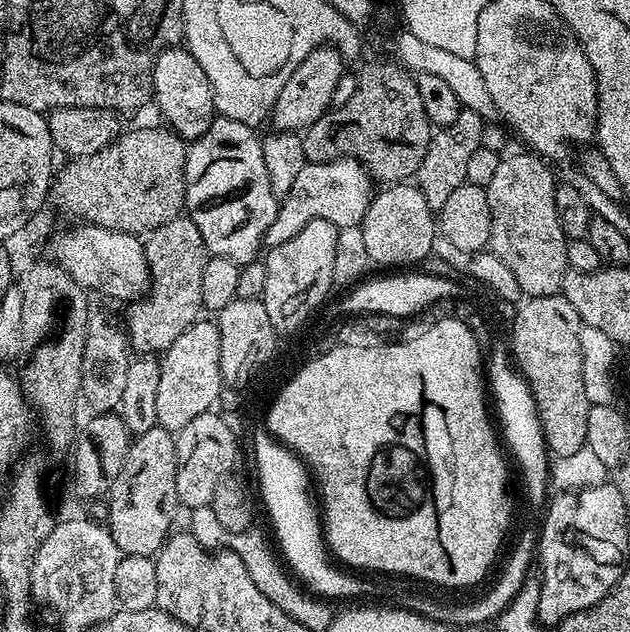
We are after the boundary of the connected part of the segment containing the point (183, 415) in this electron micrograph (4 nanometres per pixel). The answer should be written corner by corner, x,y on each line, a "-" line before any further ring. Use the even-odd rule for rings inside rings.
198,320
191,324
171,344
169,350
160,355
159,396
155,396
157,425
174,432
182,430
195,416
208,414
214,409
213,401
223,391
219,368
219,332
212,321

